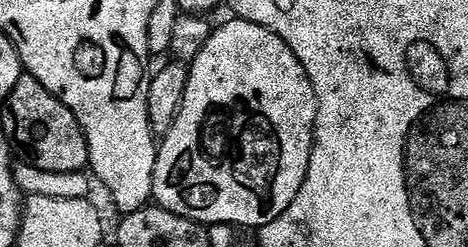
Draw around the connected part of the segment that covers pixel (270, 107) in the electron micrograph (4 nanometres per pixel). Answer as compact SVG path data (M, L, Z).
M234 17L228 18L228 23L223 23L212 30L209 41L205 41L205 49L201 49L201 53L197 53L197 57L189 65L189 85L185 85L185 97L181 101L181 109L177 113L177 121L173 121L173 129L169 129L169 133L162 136L161 142L158 144L155 152L155 172L153 173L153 189L151 194L154 202L158 206L169 209L173 213L177 213L181 217L189 217L193 221L204 225L230 225L236 229L242 227L252 227L258 229L269 225L273 221L277 221L277 217L281 217L281 213L285 213L285 209L289 209L289 205L293 205L293 197L297 197L297 193L301 193L301 185L305 185L305 173L309 173L309 157L311 150L315 144L315 122L317 121L317 97L313 93L313 85L309 81L309 77L305 73L305 69L301 65L301 61L297 61L297 57L293 53L293 49L289 49L289 45L285 45L285 41L281 41L281 37L277 37L277 33L273 33L269 29L265 29L261 25L253 25L244 19Z

